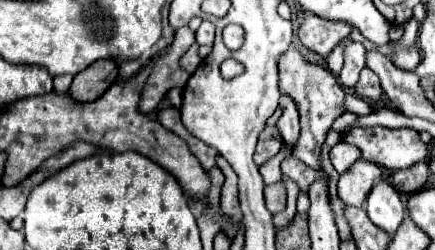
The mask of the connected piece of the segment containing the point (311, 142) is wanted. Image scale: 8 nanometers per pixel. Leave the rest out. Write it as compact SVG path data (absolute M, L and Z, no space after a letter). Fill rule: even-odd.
M291 44L289 50L279 58L279 84L281 84L281 92L295 100L301 114L301 136L293 146L293 156L303 160L307 166L319 168L317 158L321 152L321 144L325 142L325 134L329 132L333 120L339 114L343 114L345 90L337 84L337 78L329 70L325 70L319 64L309 64L299 54L295 44Z

